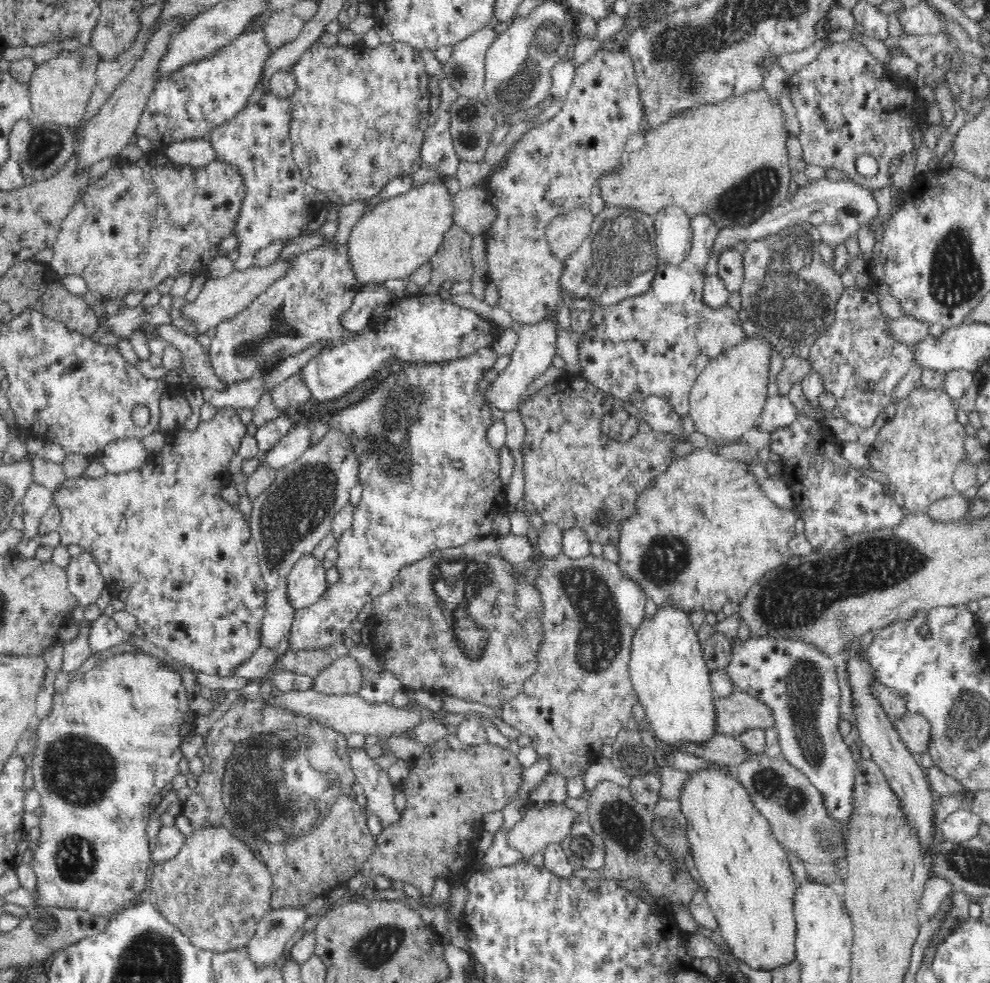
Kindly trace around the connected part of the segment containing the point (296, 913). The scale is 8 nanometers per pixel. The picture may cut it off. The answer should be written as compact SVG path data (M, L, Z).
M308 904L273 909L258 922L256 935L246 946L256 965L265 966L286 950L286 944L308 920Z

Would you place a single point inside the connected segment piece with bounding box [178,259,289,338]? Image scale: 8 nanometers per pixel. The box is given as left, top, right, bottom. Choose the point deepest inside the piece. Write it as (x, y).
(220, 299)

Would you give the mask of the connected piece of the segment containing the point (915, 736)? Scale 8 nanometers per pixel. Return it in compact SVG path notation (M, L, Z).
M909 712L902 718L894 719L894 725L916 757L928 751L932 742L932 727L924 715Z

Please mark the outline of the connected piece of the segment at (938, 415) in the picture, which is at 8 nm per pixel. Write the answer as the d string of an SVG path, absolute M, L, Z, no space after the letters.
M942 387L915 388L902 403L896 406L894 416L880 426L878 437L870 446L871 454L868 456L870 466L874 471L882 472L888 478L888 482L902 494L906 513L927 513L931 504L957 493L953 485L953 473L960 463L969 460L969 455L964 448L966 436L964 426L956 421L956 412L956 402L946 395Z

